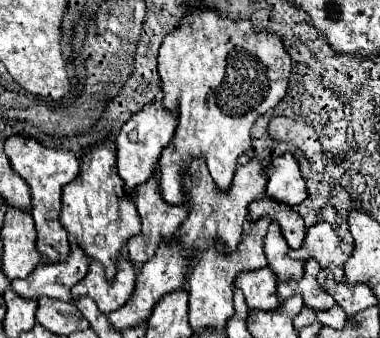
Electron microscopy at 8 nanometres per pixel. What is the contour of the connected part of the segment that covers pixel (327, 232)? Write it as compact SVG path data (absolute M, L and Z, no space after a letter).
M321 222L307 230L303 246L299 250L289 250L289 258L295 260L317 260L321 270L331 270L335 282L343 280L343 264L351 256L351 246L343 244L331 224Z

